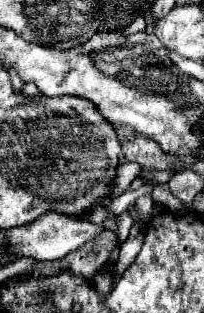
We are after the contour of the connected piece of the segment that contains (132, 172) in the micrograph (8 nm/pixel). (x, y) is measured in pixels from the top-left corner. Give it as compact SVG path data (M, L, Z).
M123 160L121 166L117 168L117 182L113 182L113 190L111 190L111 196L109 198L117 198L123 192L127 192L129 190L129 184L139 176L139 172L141 172L141 166L137 162Z

